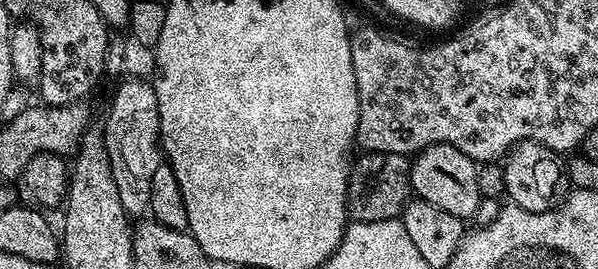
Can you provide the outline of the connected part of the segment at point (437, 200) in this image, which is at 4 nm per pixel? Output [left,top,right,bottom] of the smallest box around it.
[409,144,482,218]

